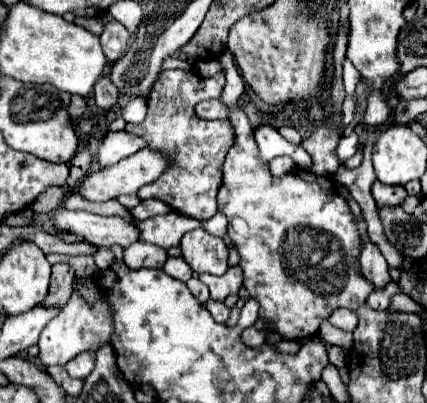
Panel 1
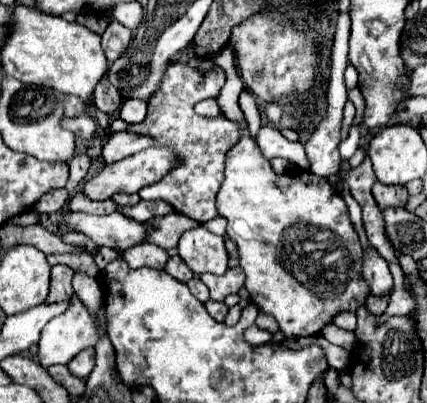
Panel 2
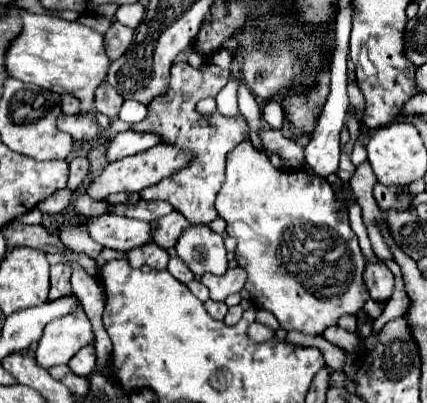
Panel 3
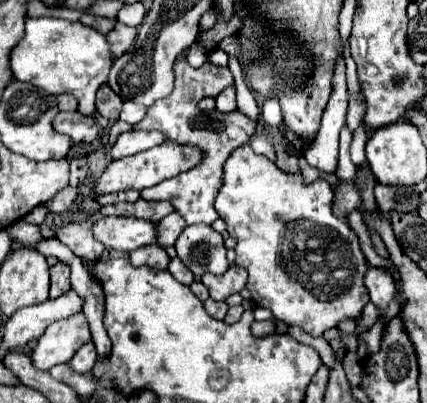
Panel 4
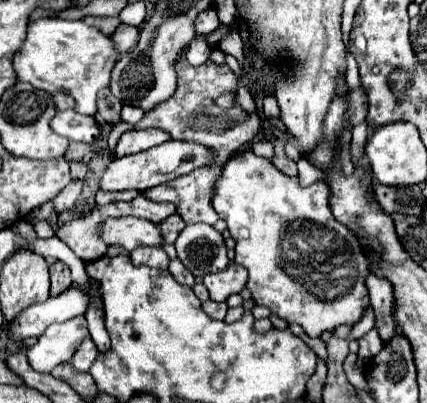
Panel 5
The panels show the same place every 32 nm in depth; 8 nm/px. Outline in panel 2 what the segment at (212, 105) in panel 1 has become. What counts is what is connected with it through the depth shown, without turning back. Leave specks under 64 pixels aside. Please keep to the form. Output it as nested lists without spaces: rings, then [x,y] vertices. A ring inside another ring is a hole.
[[[208,98],[208,100],[202,100],[196,104],[196,112],[200,112],[200,116],[216,116],[220,114],[218,110],[218,104],[214,98]]]

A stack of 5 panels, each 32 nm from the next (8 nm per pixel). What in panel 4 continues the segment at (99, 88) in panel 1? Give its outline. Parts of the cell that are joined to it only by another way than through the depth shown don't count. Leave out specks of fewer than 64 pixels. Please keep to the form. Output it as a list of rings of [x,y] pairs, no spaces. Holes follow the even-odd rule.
[[[108,86],[100,88],[100,92],[96,96],[96,112],[100,116],[104,116],[106,120],[116,122],[118,120],[118,114],[120,114],[120,108],[122,108],[120,96],[116,96],[112,92],[112,88],[108,88]]]

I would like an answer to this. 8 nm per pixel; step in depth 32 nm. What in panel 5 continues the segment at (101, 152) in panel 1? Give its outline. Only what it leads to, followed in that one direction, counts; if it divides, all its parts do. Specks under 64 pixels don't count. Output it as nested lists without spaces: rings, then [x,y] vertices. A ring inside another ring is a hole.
[[[148,128],[148,130],[128,130],[120,136],[120,142],[116,146],[118,156],[130,156],[138,154],[142,150],[148,150],[152,146],[158,146],[162,142],[168,142],[170,134],[162,132],[158,128]]]

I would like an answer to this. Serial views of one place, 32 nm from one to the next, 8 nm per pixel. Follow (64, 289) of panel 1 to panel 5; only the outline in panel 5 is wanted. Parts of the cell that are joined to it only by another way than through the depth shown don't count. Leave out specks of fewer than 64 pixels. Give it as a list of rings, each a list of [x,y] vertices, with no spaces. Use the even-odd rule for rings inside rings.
[[[54,262],[50,266],[50,280],[52,280],[52,288],[50,288],[50,294],[58,296],[64,288],[68,288],[68,284],[72,284],[72,278],[70,278],[70,268],[62,262]]]

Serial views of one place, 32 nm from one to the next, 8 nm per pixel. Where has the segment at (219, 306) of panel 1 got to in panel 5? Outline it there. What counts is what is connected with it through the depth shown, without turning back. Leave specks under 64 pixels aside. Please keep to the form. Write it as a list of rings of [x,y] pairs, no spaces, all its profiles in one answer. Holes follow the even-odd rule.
[[[206,300],[206,302],[202,304],[202,310],[204,310],[204,312],[206,312],[210,318],[214,318],[214,320],[224,320],[228,306],[226,306],[226,302],[214,302],[214,300]]]

